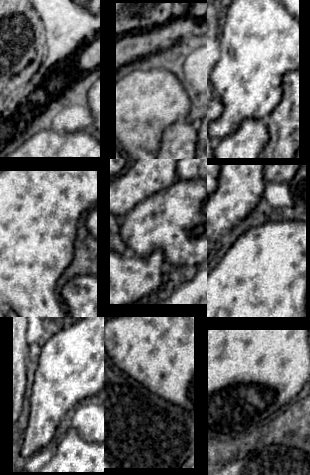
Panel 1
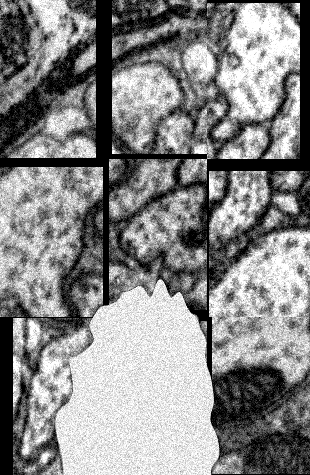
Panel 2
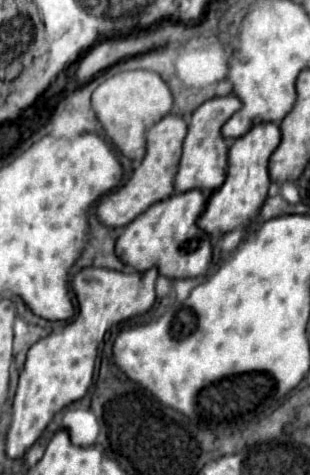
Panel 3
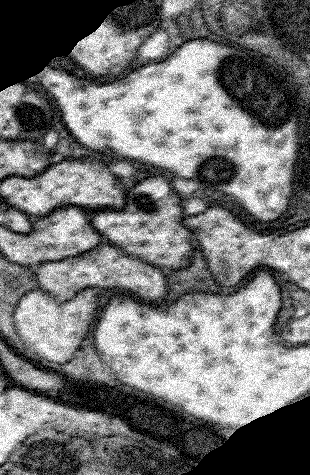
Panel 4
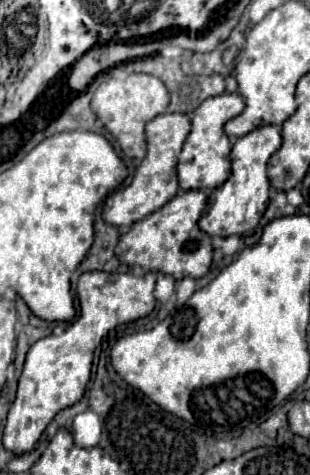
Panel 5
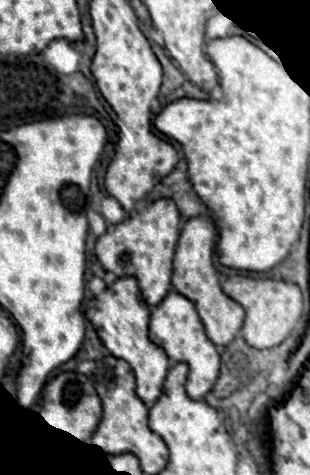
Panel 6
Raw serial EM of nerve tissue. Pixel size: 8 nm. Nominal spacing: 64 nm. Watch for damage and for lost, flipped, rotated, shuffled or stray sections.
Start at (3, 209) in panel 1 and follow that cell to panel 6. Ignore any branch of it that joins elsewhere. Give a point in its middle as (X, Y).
(246, 155)

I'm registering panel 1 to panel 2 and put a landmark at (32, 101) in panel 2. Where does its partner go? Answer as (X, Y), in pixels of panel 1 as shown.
(36, 100)

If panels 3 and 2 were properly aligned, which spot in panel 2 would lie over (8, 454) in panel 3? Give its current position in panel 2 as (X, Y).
(20, 455)

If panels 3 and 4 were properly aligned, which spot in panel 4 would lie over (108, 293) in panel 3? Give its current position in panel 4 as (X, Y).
(226, 251)

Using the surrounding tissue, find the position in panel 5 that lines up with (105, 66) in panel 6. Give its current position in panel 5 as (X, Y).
(66, 392)

